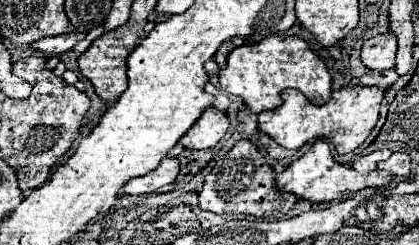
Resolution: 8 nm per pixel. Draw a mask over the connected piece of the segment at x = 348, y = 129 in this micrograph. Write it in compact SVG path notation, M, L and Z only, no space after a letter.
M342 87L332 93L332 99L326 105L312 105L298 89L286 89L286 99L280 107L272 111L262 111L258 115L258 127L270 135L284 149L300 149L308 141L324 139L334 145L336 153L350 153L360 147L378 121L380 103L384 91L378 87Z

